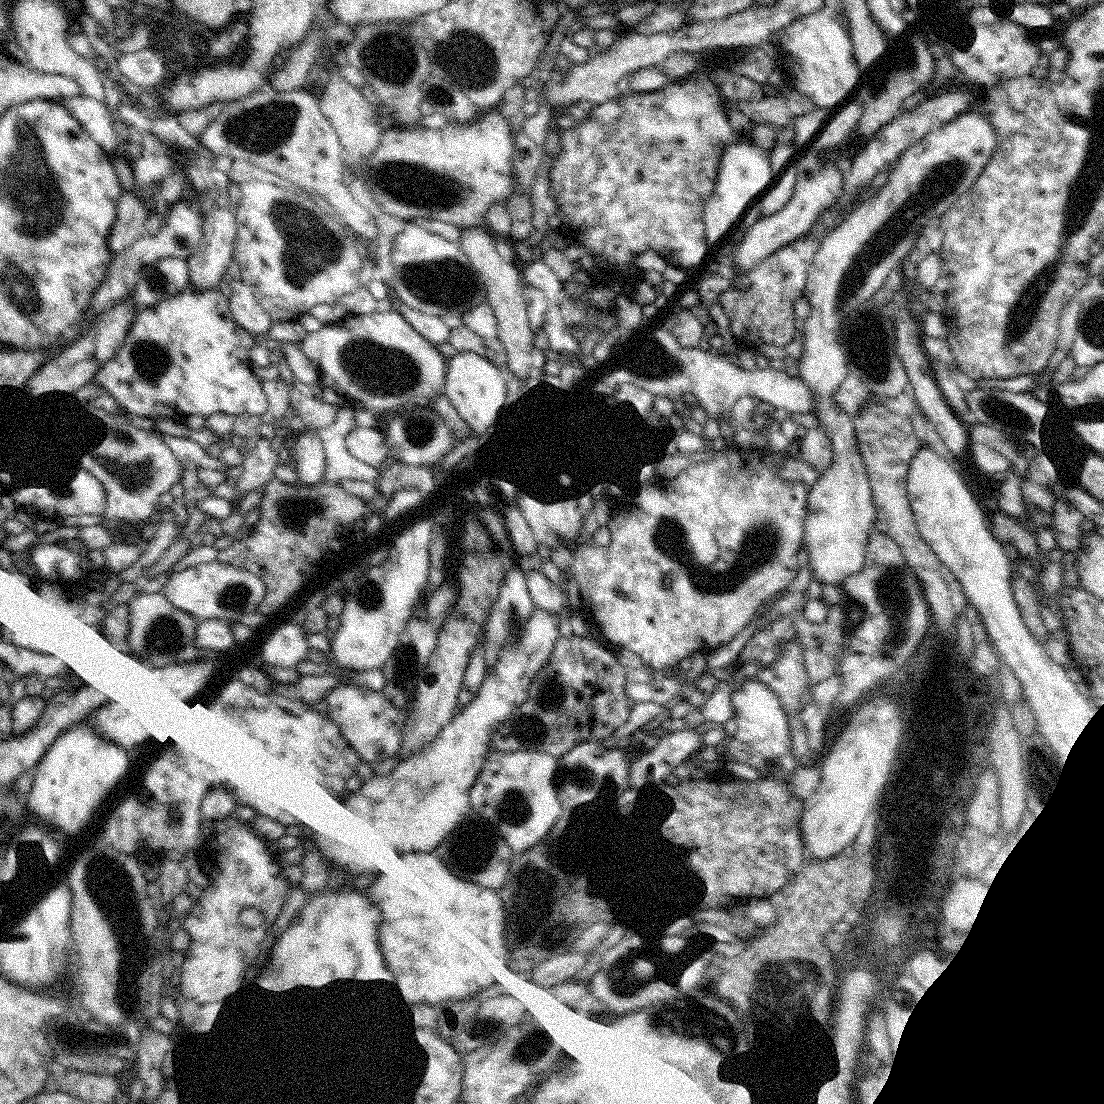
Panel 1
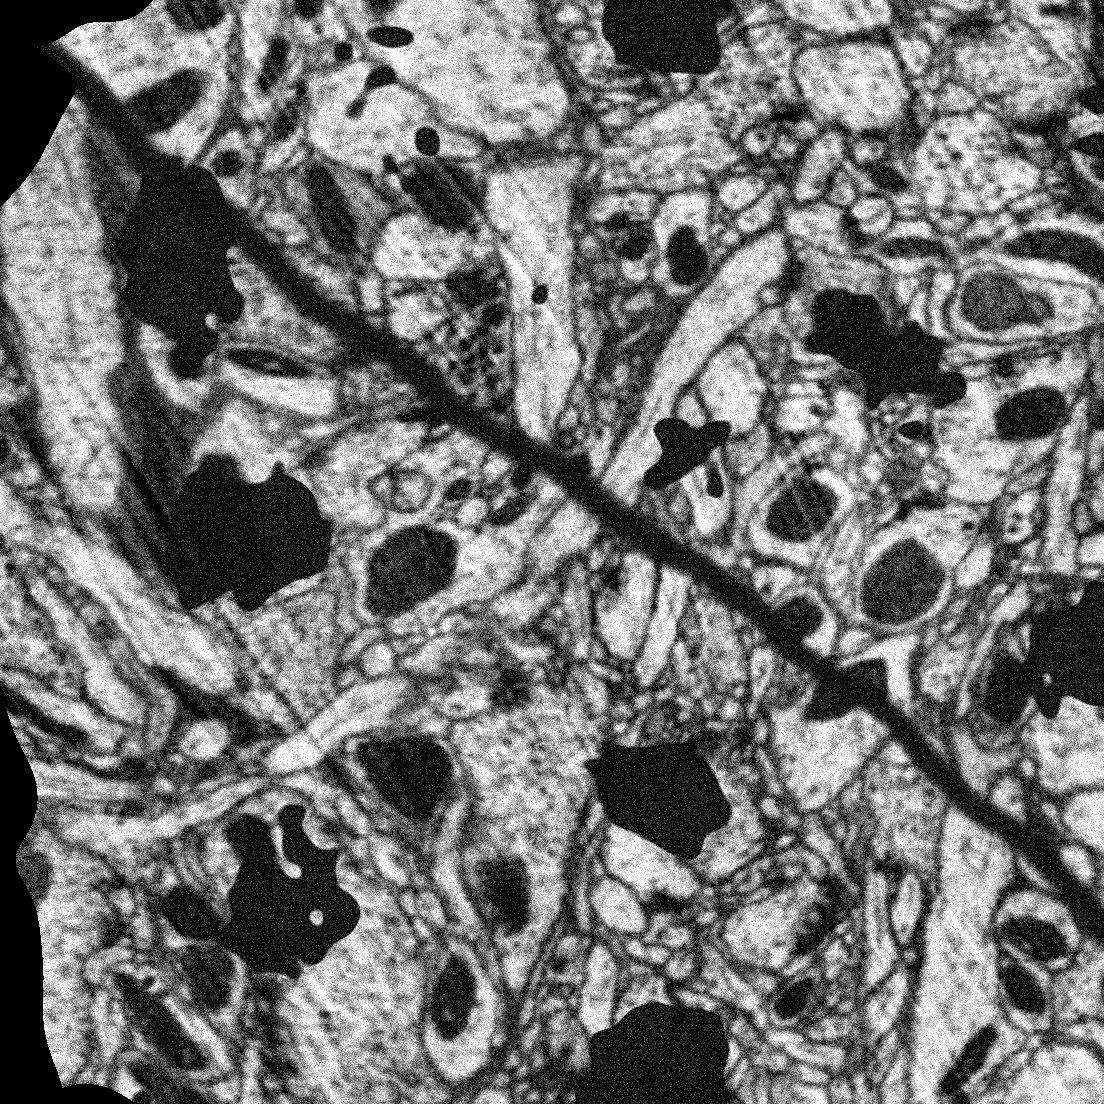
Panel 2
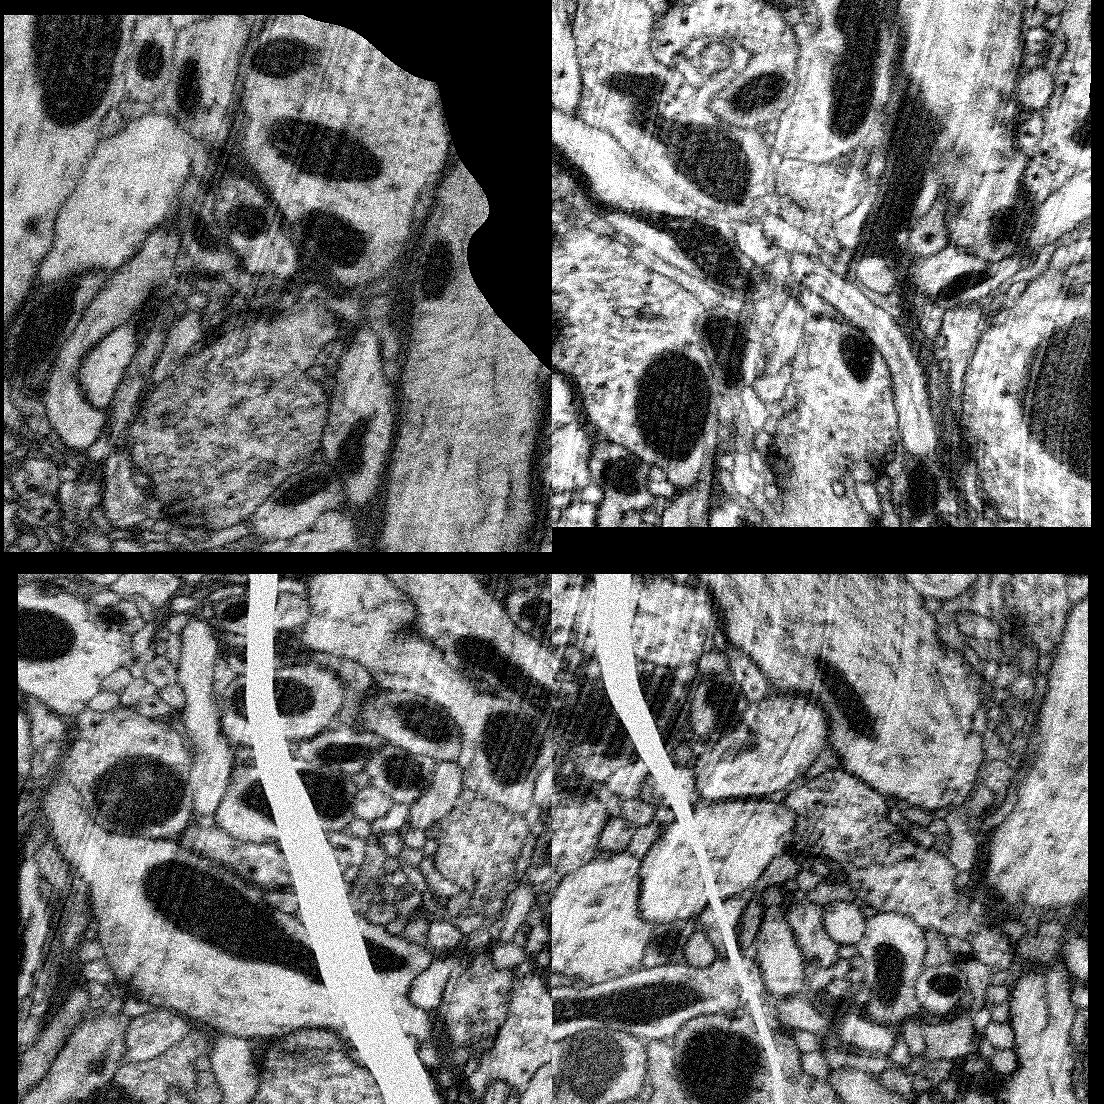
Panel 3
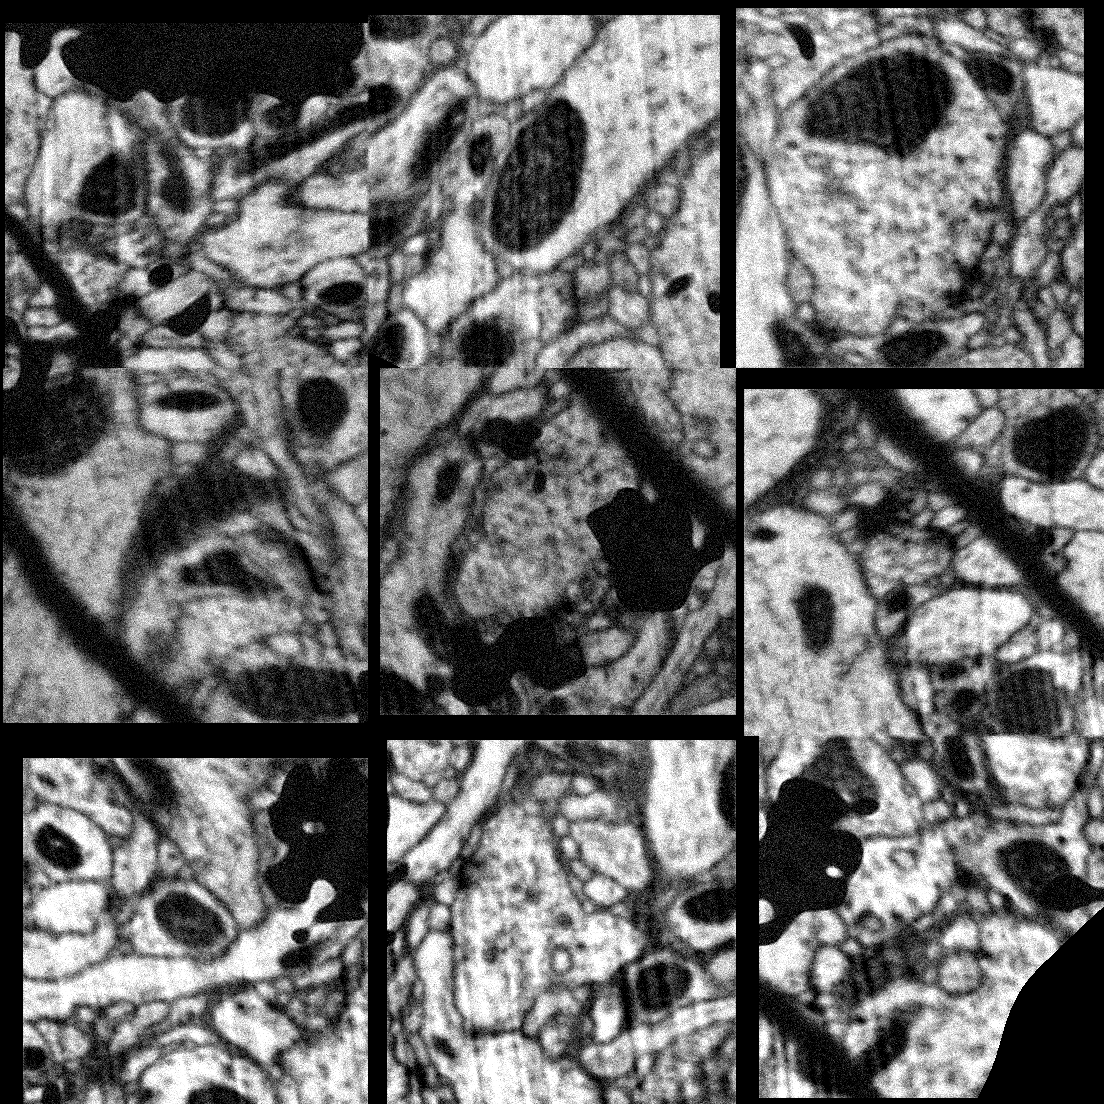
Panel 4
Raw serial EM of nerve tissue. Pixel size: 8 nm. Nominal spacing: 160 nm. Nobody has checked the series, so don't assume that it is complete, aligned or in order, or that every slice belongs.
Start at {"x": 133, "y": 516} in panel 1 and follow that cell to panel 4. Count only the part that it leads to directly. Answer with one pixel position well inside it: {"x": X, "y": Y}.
{"x": 829, "y": 772}

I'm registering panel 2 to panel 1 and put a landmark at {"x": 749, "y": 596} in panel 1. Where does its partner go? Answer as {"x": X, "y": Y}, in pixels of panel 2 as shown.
{"x": 408, "y": 505}

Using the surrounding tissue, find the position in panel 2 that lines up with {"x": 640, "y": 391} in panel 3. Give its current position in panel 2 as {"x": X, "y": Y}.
{"x": 536, "y": 859}

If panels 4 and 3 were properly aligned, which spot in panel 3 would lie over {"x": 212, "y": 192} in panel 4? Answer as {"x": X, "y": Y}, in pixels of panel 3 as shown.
{"x": 461, "y": 655}

